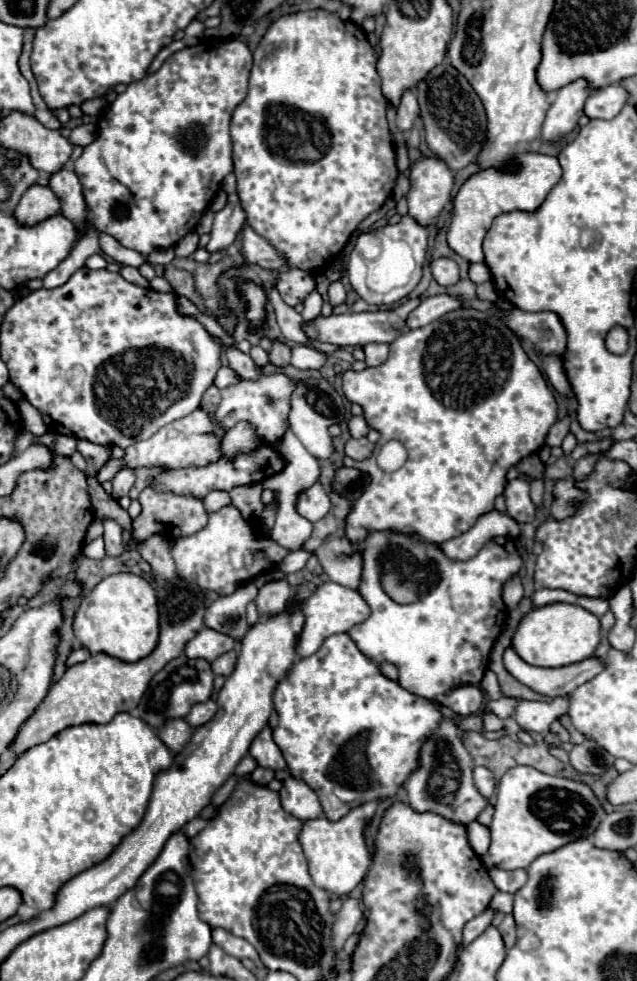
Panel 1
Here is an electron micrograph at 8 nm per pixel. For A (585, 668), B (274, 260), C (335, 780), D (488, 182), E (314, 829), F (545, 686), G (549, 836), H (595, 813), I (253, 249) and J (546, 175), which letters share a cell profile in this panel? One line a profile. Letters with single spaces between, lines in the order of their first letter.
A F
B I
C
D J
E
G H

